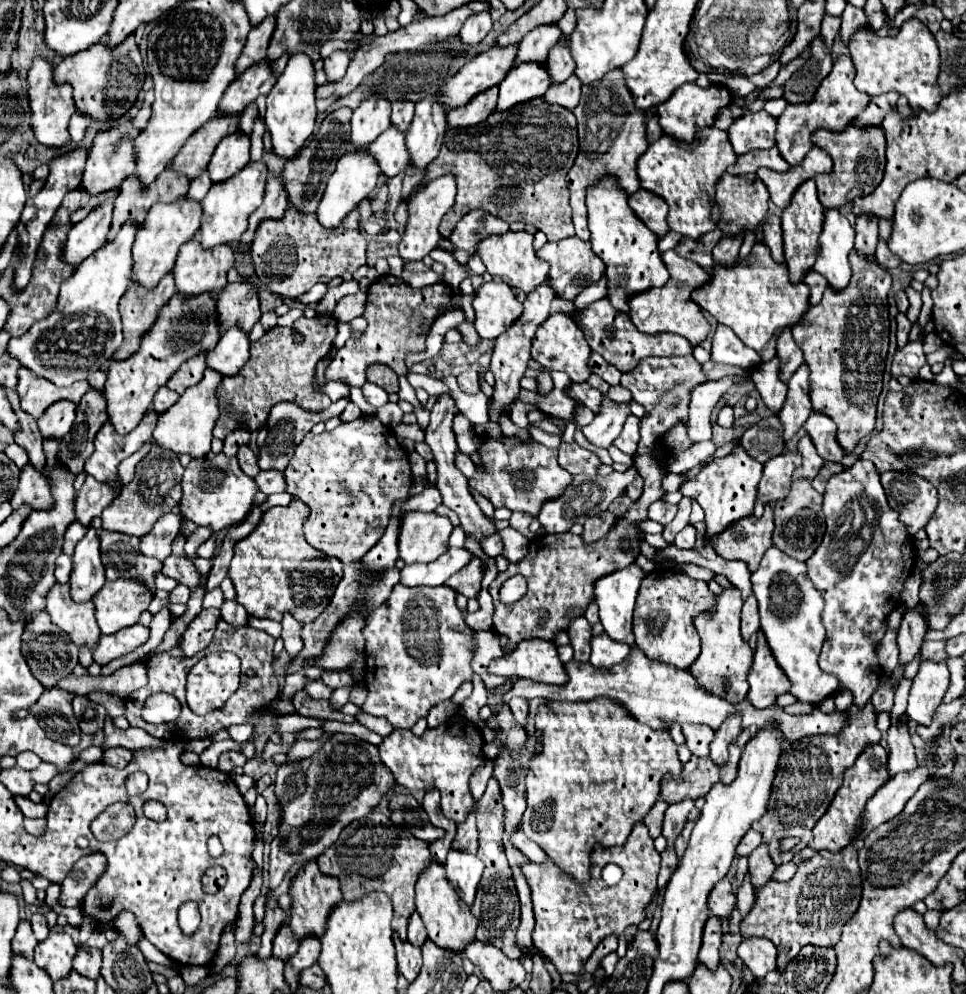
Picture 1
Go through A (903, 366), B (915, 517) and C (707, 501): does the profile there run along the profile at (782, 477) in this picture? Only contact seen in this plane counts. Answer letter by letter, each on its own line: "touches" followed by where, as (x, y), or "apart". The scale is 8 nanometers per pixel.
A: apart
B: apart
C: touches (758, 484)

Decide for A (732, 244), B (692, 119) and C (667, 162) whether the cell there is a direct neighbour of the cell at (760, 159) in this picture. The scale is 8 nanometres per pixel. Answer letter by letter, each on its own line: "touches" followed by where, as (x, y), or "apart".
A: apart
B: apart
C: touches (732, 163)

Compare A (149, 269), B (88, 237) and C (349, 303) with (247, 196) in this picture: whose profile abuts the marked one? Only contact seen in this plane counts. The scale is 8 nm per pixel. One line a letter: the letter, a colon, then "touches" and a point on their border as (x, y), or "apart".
A: touches (201, 218)
B: apart
C: apart

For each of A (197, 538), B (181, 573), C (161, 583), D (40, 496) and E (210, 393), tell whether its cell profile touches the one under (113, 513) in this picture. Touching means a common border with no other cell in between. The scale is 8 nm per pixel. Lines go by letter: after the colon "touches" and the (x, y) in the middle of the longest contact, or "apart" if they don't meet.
A: apart
B: apart
C: apart
D: apart
E: touches (165, 446)

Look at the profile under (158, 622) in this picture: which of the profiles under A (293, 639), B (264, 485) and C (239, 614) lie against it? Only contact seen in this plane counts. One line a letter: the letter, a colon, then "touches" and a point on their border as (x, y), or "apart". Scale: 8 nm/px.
A: apart
B: apart
C: apart

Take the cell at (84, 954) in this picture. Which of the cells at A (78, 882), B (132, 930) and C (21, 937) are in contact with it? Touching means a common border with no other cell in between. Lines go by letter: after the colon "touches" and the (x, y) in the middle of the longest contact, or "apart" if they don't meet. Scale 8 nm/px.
A: apart
B: apart
C: apart

